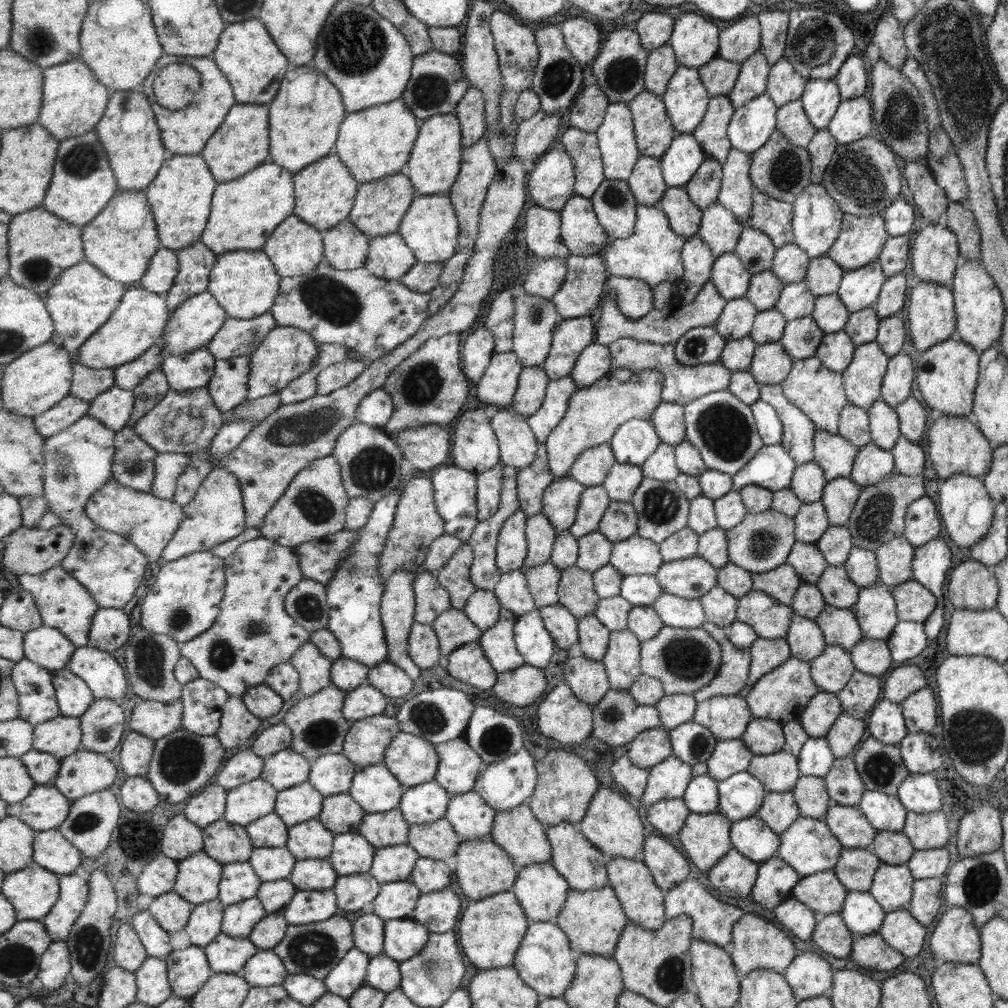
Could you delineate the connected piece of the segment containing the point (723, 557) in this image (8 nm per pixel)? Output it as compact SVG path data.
M711 528L699 535L698 555L707 560L711 567L721 568L729 562L729 543L726 532Z

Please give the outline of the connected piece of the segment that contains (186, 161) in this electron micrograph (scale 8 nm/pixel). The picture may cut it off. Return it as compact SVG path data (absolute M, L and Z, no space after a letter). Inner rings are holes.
M174 155L167 159L155 180L145 189L151 206L154 209L154 217L158 223L159 236L162 247L173 249L186 249L202 240L204 230L210 221L212 200L218 185L217 179L202 155Z

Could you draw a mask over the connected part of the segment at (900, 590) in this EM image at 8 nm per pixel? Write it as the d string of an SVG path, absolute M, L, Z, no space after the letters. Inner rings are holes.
M911 578L890 588L895 603L897 621L923 623L935 608L935 597Z

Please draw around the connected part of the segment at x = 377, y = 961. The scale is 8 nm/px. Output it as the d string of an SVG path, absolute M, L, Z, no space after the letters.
M378 954L370 960L368 985L385 993L391 993L402 986L400 963L386 954Z

